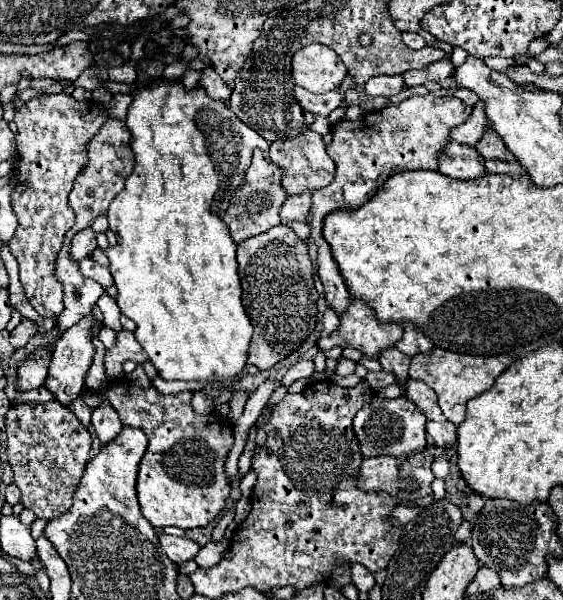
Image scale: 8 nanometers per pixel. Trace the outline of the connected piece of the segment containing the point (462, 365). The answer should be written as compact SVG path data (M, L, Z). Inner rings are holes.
M435 348L431 354L415 354L411 358L409 366L409 378L425 382L429 388L433 388L439 396L439 406L445 414L445 418L453 424L459 424L465 420L465 404L467 400L487 392L495 378L513 362L511 356L465 356L449 350Z

